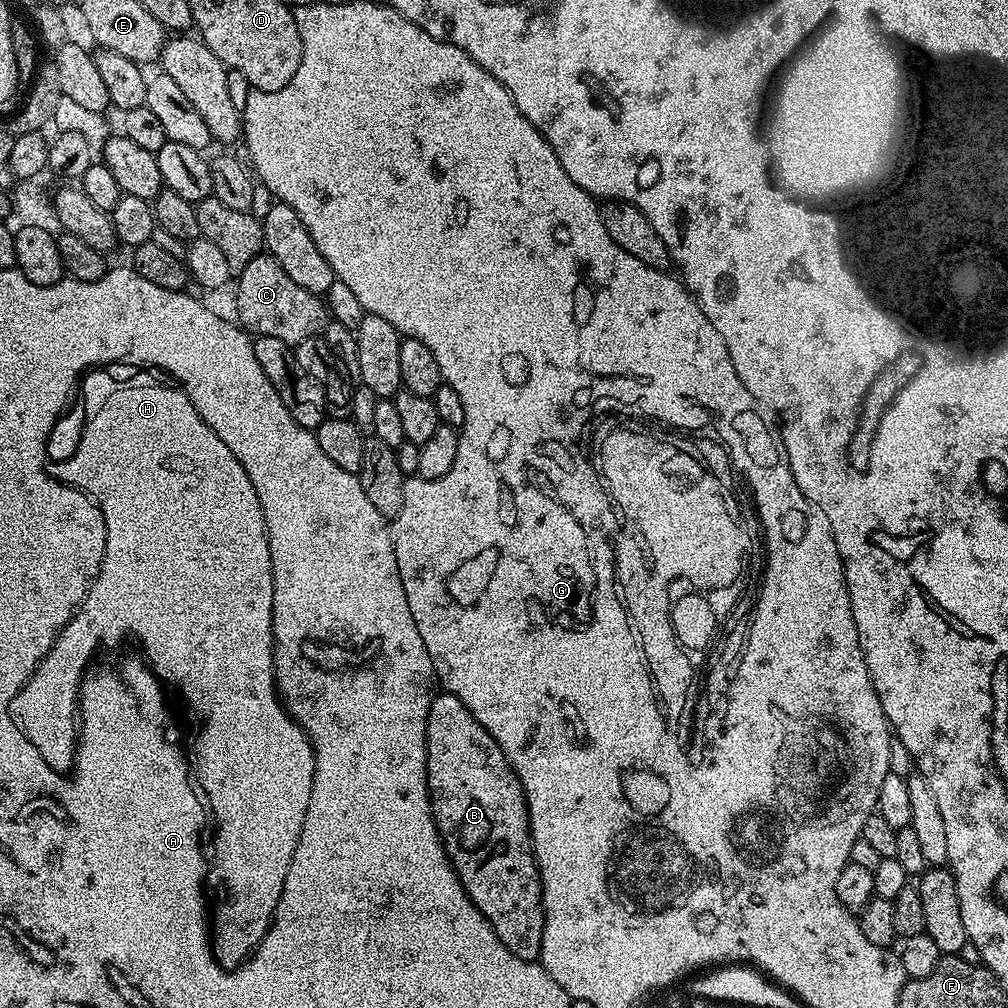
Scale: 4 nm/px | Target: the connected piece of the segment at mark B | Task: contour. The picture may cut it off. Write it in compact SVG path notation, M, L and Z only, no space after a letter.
M437 694L432 700L430 714L426 718L426 750L428 751L428 795L432 797L432 817L436 820L436 831L440 833L440 841L448 851L452 869L458 874L474 906L478 906L478 910L488 919L494 934L498 934L502 946L506 946L510 954L518 954L518 958L539 961L542 934L546 927L544 891L540 885L540 869L536 866L536 856L532 853L532 832L528 828L528 803L524 797L520 779L516 777L516 772L510 766L506 754L502 754L498 742L494 742L494 738L478 722L478 718L474 718L474 714L470 714L470 710L466 710L466 706L458 702L458 698L447 694Z

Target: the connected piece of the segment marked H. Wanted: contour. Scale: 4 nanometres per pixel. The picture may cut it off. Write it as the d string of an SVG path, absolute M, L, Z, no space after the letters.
M92 370L83 377L82 396L86 406L84 418L86 424L76 444L76 453L69 460L60 460L51 465L50 474L55 480L61 480L72 488L91 496L100 508L102 518L106 522L106 550L100 563L100 569L84 596L84 601L66 622L66 626L56 636L50 650L40 660L40 665L32 671L32 677L22 685L19 692L12 694L8 703L8 712L13 722L26 734L30 746L42 754L44 764L54 772L67 773L73 767L76 758L76 741L78 739L78 699L80 679L92 660L92 655L100 647L112 648L129 636L140 643L143 659L150 665L156 679L165 685L173 684L180 691L184 704L196 715L201 724L200 733L192 740L192 756L190 752L190 768L194 773L195 783L210 809L210 816L216 819L220 829L216 832L216 841L210 844L210 867L206 872L206 884L214 895L220 899L216 908L216 917L210 920L210 943L212 954L226 970L237 968L255 952L256 947L272 925L272 915L276 912L278 902L282 898L282 886L286 882L286 870L290 870L290 862L294 858L294 850L300 841L302 826L306 822L306 810L310 806L310 794L316 777L316 752L308 740L308 735L293 720L291 714L284 708L276 686L276 667L274 666L274 646L276 639L272 633L272 615L274 614L274 574L272 559L268 545L268 527L262 514L262 506L258 502L258 494L238 458L234 458L234 450L214 434L210 426L194 410L194 402L184 393L183 388L171 383L163 384L155 380L155 375L140 370L137 376L128 377L122 387L106 370Z

